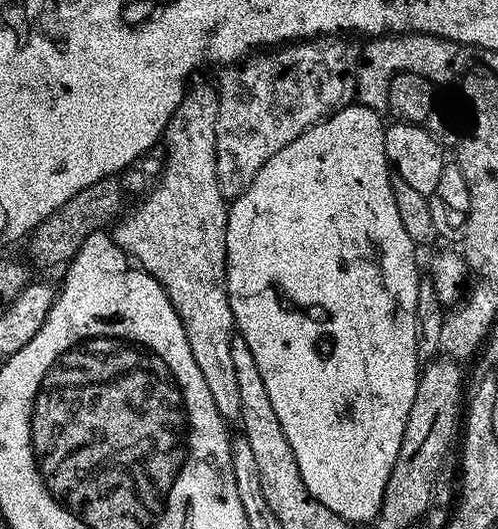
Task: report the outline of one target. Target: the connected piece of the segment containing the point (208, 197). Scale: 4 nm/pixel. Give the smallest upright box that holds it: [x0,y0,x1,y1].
[114,83,242,422]

